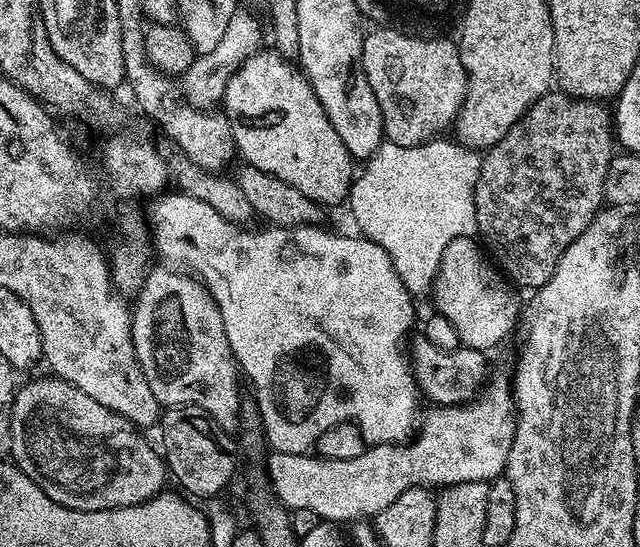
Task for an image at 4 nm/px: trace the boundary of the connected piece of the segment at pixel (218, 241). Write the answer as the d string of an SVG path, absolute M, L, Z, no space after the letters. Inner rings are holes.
M168 190L163 194L157 195L156 200L152 204L152 224L150 220L150 232L152 228L152 236L156 239L156 252L161 256L161 261L167 262L172 266L179 266L181 269L187 270L191 275L195 276L205 288L208 289L208 293L212 296L212 301L220 307L220 313L222 314L222 326L226 330L226 338L228 339L228 345L230 350L234 354L239 371L248 375L248 380L252 383L252 388L256 391L256 397L254 397L254 403L257 410L260 411L260 426L264 433L264 438L267 447L272 452L285 452L286 454L298 454L299 452L307 453L309 449L315 445L316 439L320 437L320 434L326 431L328 428L334 428L341 422L354 422L356 427L360 429L360 439L365 445L371 446L373 444L402 444L405 443L417 431L418 428L418 413L421 411L420 400L422 401L422 393L419 388L416 387L416 377L412 374L412 362L410 359L409 349L406 347L406 341L409 339L410 333L413 331L412 319L416 316L416 308L414 305L414 298L406 290L406 286L402 286L402 278L398 278L398 270L394 270L394 262L390 262L390 254L386 254L386 250L382 250L382 246L378 246L374 242L365 240L363 236L357 234L354 236L342 236L335 230L329 230L327 232L324 226L317 226L314 224L299 224L293 228L278 228L275 226L260 226L264 228L250 228L251 226L245 226L243 223L236 223L234 221L227 220L218 214L218 211L214 210L214 207L207 205L206 202L202 202L199 198L192 198L189 194L182 193L179 190Z

